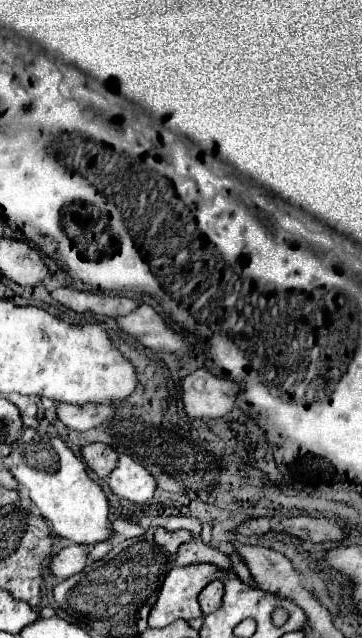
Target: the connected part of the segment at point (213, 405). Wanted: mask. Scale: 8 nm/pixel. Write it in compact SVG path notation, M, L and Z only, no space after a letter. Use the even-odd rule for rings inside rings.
M198 368L182 380L182 400L190 418L220 418L234 410L240 384L218 378L206 368Z

